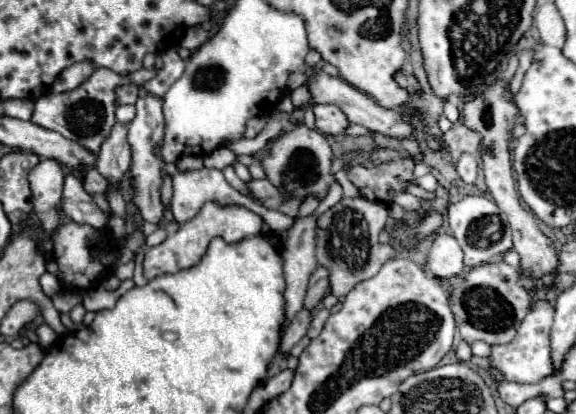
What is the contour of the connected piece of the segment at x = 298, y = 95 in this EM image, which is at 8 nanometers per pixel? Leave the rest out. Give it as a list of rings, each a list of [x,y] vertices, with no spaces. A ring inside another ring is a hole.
[[[306,84],[296,88],[296,90],[292,90],[290,98],[292,98],[294,108],[302,108],[302,104],[306,104],[306,100],[310,100],[310,92],[306,92]]]

